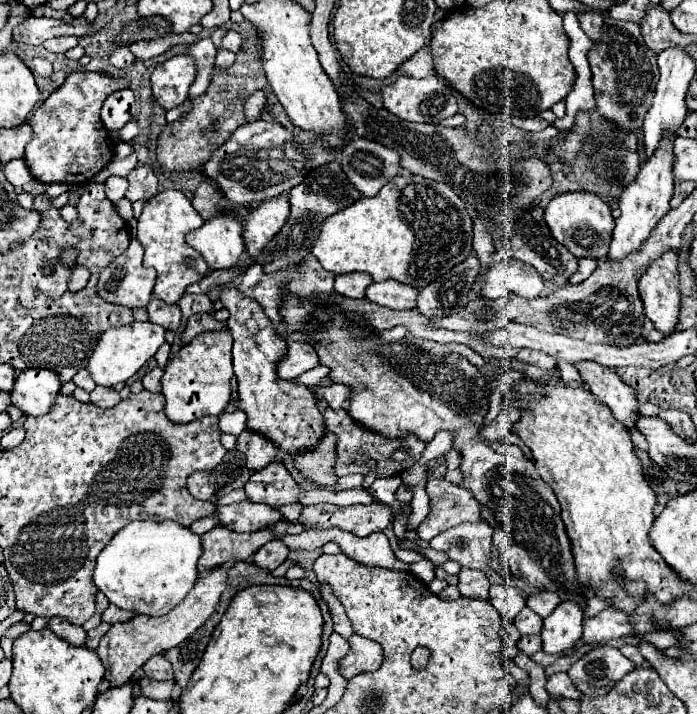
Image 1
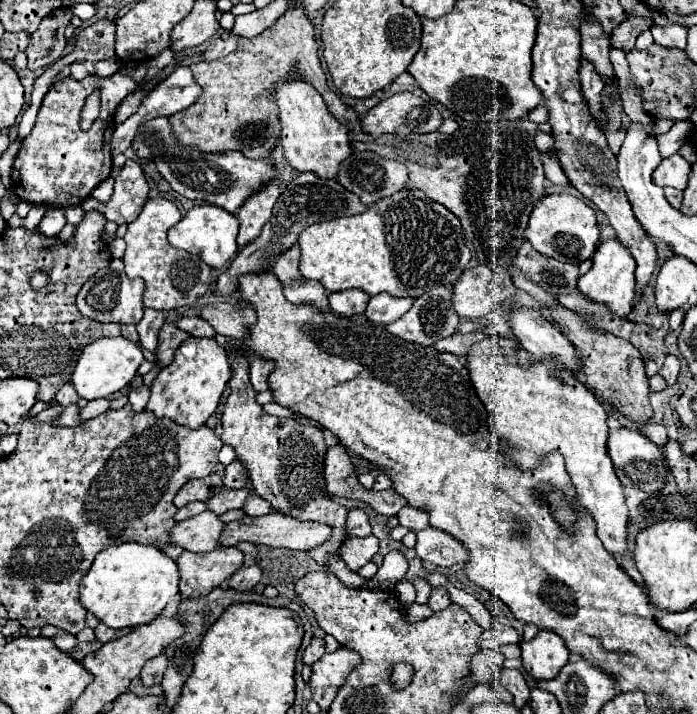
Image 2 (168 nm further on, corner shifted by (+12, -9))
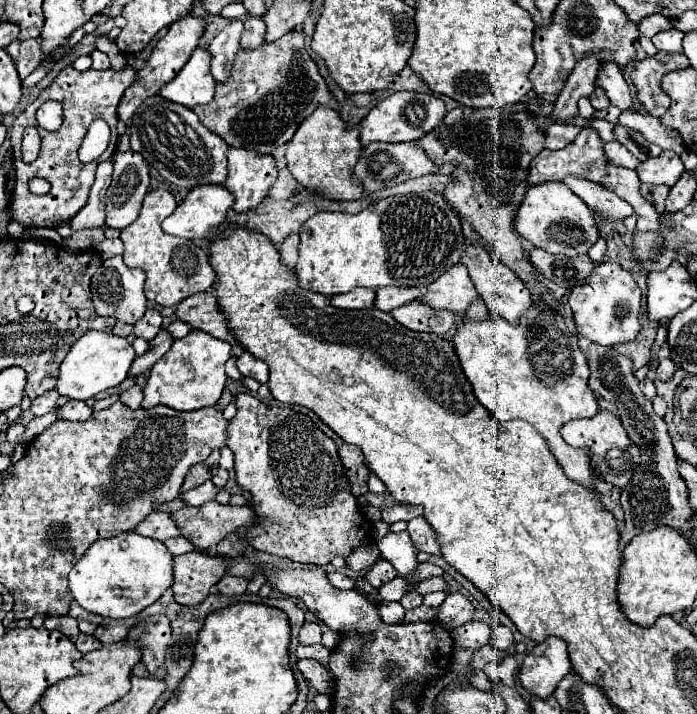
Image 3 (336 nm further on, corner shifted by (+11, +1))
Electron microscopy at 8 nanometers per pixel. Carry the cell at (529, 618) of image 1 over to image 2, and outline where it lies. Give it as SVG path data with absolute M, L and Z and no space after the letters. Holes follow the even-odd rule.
M498 621L480 635L482 649L500 649L506 643L520 643L520 635L514 627L498 623Z

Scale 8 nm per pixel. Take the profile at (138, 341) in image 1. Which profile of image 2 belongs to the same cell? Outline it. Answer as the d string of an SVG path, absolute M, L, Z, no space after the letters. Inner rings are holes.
M126 337L96 339L88 347L84 347L84 351L74 367L74 373L72 373L72 385L76 387L78 395L88 401L98 399L98 397L108 397L108 395L120 391L122 387L126 387L134 379L142 361L144 361L144 355L142 355L140 345Z

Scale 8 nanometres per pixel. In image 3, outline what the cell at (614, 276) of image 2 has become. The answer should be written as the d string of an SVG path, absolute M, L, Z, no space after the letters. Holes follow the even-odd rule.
M601 263L583 281L583 285L573 287L569 307L573 311L573 321L581 337L603 347L615 347L633 341L639 333L639 305L641 289L637 287L631 273L621 269L617 263Z

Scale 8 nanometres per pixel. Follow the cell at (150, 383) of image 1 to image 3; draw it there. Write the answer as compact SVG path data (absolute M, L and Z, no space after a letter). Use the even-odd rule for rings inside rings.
M135 385L135 387L127 389L127 391L123 391L123 393L119 395L119 401L121 401L123 405L127 405L129 409L139 409L139 407L141 407L141 401L143 401L143 391Z

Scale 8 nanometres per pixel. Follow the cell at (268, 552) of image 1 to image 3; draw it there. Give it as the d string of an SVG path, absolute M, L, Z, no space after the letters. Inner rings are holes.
M225 575L219 583L217 583L217 591L221 595L243 595L247 589L247 579L243 577L231 577Z

